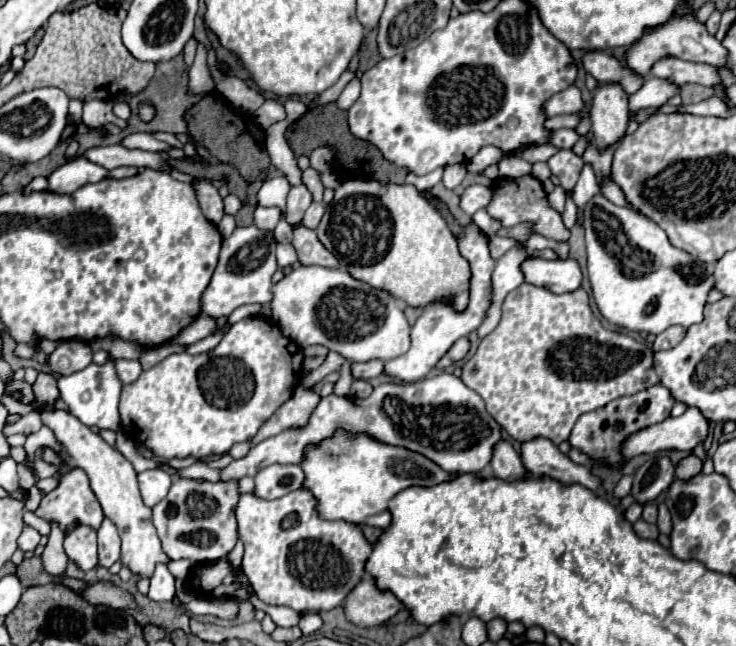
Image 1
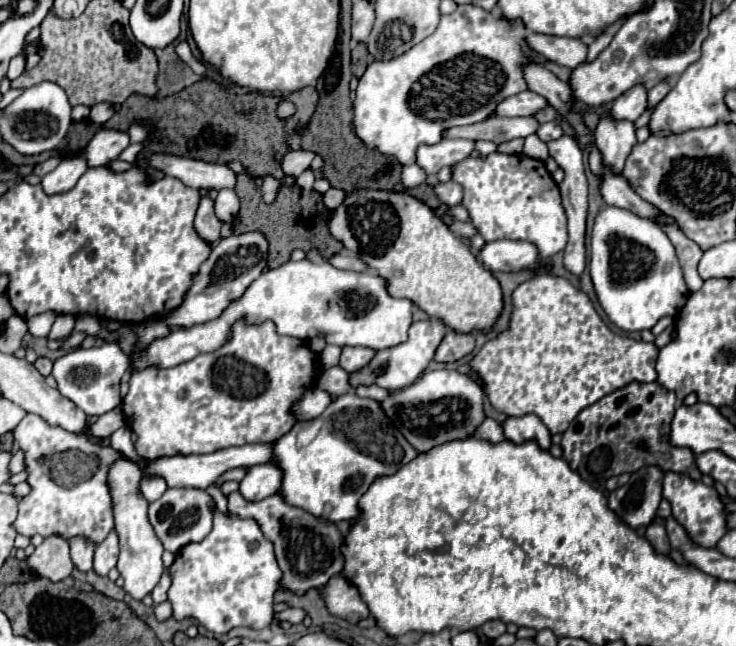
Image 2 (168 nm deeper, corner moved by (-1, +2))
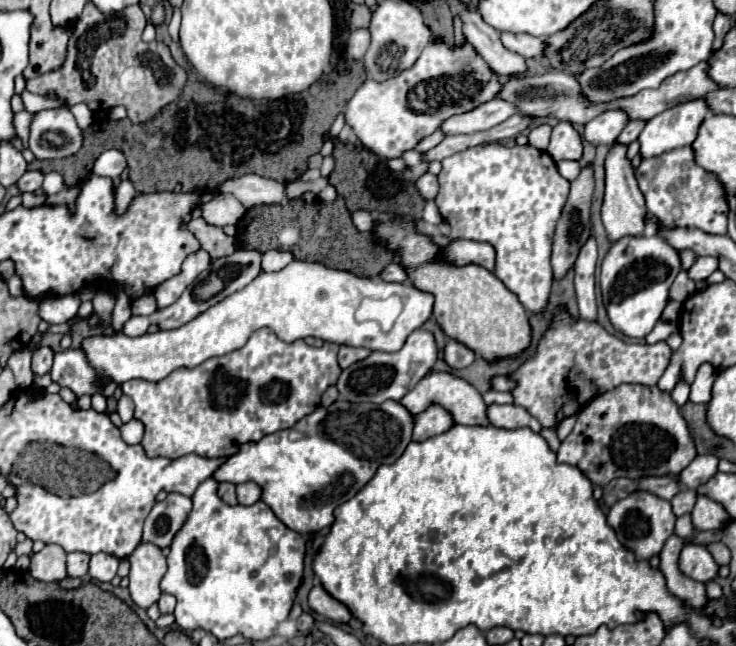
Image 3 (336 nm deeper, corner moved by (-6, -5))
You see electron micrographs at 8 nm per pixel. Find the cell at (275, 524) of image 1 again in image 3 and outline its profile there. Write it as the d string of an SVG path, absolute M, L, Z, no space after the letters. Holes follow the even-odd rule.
M222 483L220 489L218 489L218 495L220 495L220 499L222 499L226 505L238 505L236 485L234 485L234 483Z

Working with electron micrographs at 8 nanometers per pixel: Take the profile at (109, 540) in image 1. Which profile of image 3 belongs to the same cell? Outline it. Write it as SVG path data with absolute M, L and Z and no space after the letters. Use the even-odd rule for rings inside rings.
M96 553L96 555L92 555L90 571L88 571L88 573L90 573L92 579L112 581L112 579L116 577L118 565L120 565L120 559L118 559L118 557L108 555L108 553Z

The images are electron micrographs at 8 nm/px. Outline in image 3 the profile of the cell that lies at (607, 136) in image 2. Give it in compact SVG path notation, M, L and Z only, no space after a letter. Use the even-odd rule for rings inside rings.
M612 143L610 151L606 155L606 193L604 193L604 203L602 203L602 221L606 227L606 233L610 237L610 241L618 241L620 237L626 235L642 235L644 233L644 217L646 217L646 205L644 205L644 197L638 189L636 177L634 177L634 167L632 161L626 155L628 147L626 145L618 145Z

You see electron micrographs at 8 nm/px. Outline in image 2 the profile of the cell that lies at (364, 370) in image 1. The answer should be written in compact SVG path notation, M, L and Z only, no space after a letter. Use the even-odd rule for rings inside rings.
M345 346L341 350L341 360L339 366L347 372L359 370L361 366L365 366L365 362L369 362L369 358L373 358L375 350L371 348L363 348L363 346Z

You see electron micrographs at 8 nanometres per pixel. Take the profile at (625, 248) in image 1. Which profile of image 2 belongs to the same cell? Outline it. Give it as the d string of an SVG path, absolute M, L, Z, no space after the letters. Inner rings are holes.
M607 206L595 218L589 270L601 308L625 332L653 328L659 318L677 314L689 294L667 234L655 222L615 206Z

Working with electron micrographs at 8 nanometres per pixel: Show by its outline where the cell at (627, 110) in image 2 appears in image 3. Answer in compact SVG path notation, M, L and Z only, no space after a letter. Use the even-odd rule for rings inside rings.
M610 109L606 113L600 113L584 127L584 137L592 145L612 145L618 137L618 133L628 125L630 117L622 113L622 109Z

